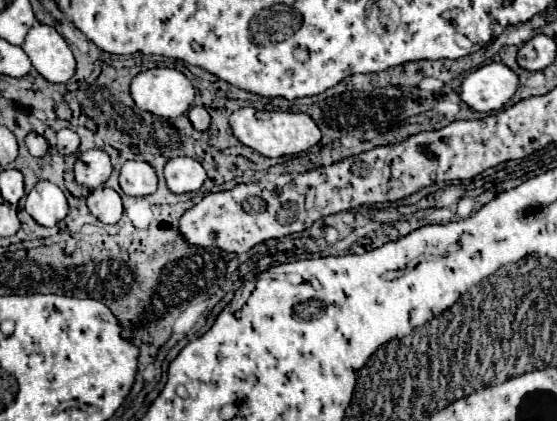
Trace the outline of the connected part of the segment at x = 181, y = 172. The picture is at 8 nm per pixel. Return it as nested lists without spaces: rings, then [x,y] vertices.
[[[178,157],[166,163],[164,167],[166,185],[172,193],[192,193],[198,191],[206,181],[204,167],[190,157]]]

